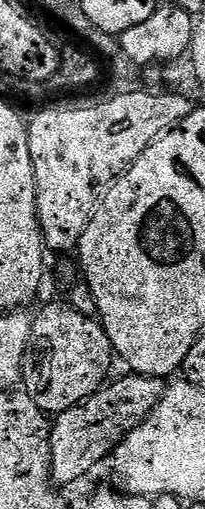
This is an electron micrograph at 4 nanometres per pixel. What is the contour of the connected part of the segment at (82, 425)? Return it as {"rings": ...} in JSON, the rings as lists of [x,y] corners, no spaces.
{"rings":[[[125,374],[118,381],[107,383],[98,389],[94,395],[89,396],[82,404],[70,408],[67,412],[57,413],[53,417],[50,426],[50,474],[53,483],[58,486],[62,484],[74,484],[82,480],[102,459],[109,457],[117,448],[118,444],[136,426],[140,426],[156,410],[160,398],[166,393],[167,385],[156,376],[136,376]]]}

